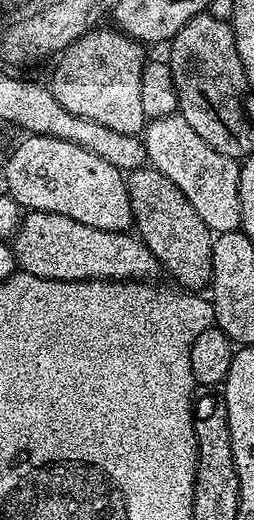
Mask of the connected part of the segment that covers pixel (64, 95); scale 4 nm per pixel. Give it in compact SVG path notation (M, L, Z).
M105 26L83 33L60 52L58 59L61 60L54 65L47 86L67 113L97 121L115 133L140 136L146 122L139 94L143 65L147 61L146 48L130 35Z

